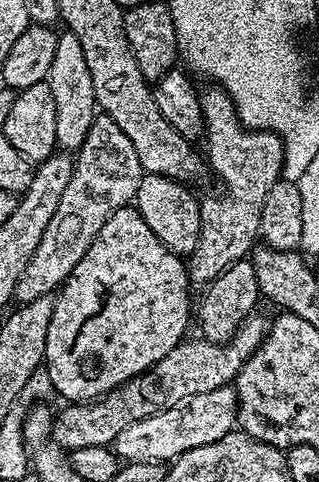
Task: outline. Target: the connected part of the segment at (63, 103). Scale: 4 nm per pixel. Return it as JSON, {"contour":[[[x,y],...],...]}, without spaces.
{"contour":[[[68,30],[63,31],[56,42],[56,55],[52,58],[52,70],[48,77],[48,83],[52,90],[52,99],[56,102],[56,142],[58,143],[58,148],[66,154],[77,154],[84,146],[84,138],[88,138],[88,130],[92,130],[92,122],[96,115],[96,101],[92,90],[92,74],[88,74],[88,62],[84,59],[84,49],[80,47],[80,41],[76,39],[76,34],[72,34]]]}

